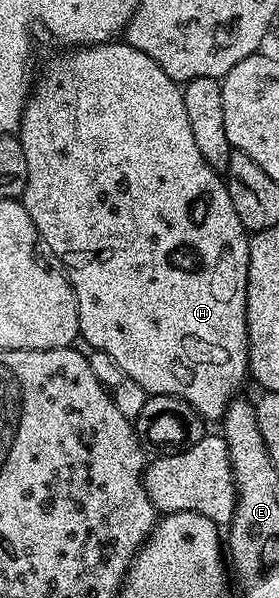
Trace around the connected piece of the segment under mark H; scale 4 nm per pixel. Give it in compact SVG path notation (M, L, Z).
M125 42L78 46L73 52L74 56L56 57L47 66L46 73L33 81L26 111L22 113L22 123L16 133L28 166L28 182L20 197L22 205L36 226L39 241L58 255L64 275L74 287L79 337L83 341L86 339L96 351L103 352L136 387L143 388L143 393L187 400L203 420L221 421L226 408L242 392L242 383L248 380L250 370L246 325L250 236L232 206L225 179L219 169L211 168L196 146L179 81L168 78L168 74L164 74L148 54L140 54L140 50Z

